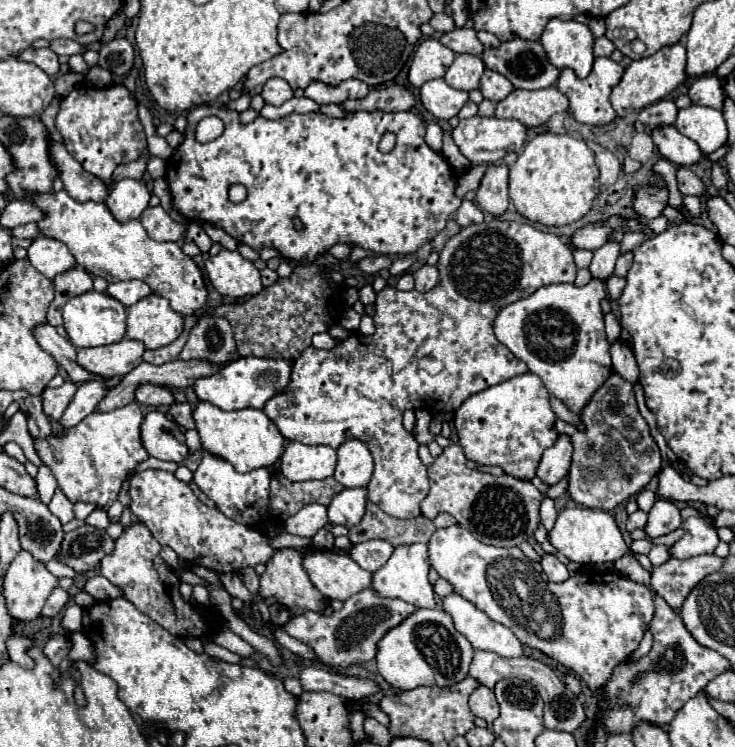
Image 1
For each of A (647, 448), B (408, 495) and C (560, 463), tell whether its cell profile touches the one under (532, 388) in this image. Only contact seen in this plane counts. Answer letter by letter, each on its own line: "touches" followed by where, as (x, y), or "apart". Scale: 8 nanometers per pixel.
A: touches (555, 427)
B: touches (488, 387)
C: touches (543, 452)

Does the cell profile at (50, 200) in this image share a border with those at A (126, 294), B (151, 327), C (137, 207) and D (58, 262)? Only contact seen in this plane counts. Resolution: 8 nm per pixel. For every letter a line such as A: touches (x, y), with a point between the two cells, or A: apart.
A: touches (134, 279)
B: touches (169, 303)
C: touches (115, 217)
D: touches (63, 243)

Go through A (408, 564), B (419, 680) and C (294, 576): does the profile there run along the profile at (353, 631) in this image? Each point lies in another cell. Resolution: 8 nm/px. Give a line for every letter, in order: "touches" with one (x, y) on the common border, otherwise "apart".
A: touches (394, 597)
B: touches (387, 631)
C: touches (308, 611)

